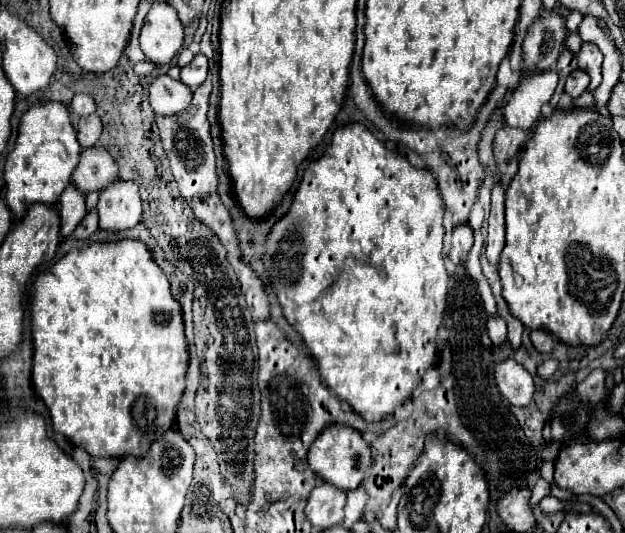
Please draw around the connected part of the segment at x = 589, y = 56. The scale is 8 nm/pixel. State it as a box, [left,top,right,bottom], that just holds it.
[576,42,602,90]

